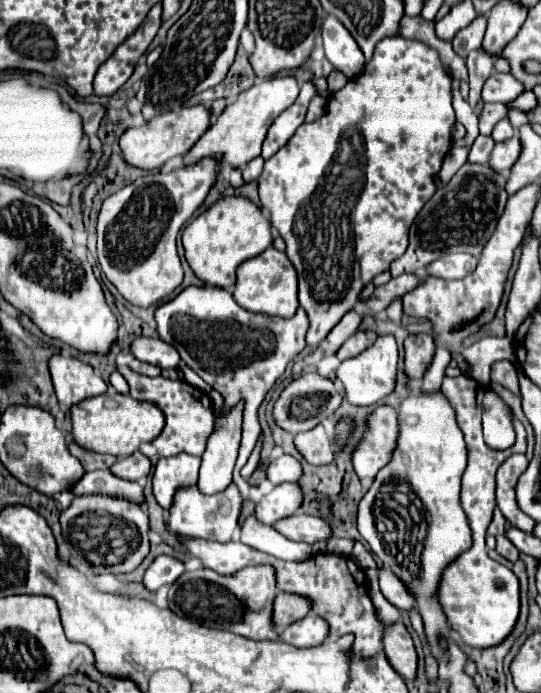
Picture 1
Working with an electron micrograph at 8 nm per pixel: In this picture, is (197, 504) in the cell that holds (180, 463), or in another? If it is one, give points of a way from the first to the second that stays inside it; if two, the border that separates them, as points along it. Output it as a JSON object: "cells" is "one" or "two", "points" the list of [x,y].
{"cells":"two","points":[[166,513],[168,509],[171,509],[172,501],[174,500],[175,494],[178,492],[178,489],[190,488],[191,486],[197,485]]}

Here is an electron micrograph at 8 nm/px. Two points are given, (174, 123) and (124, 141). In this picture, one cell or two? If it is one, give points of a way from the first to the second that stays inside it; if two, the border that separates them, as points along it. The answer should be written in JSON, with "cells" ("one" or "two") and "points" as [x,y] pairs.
{"cells":"one","points":[[152,133]]}

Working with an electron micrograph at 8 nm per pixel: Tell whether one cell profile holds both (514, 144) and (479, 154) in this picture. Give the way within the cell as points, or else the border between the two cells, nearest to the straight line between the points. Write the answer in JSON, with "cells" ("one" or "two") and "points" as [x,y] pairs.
{"cells":"two","points":[[488,165],[490,153],[492,152],[492,149],[494,148],[494,145],[496,143]]}

